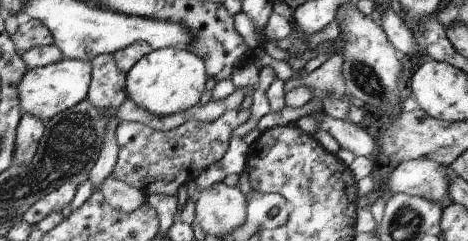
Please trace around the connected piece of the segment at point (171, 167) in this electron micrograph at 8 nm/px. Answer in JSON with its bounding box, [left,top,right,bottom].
[111,108,249,195]

